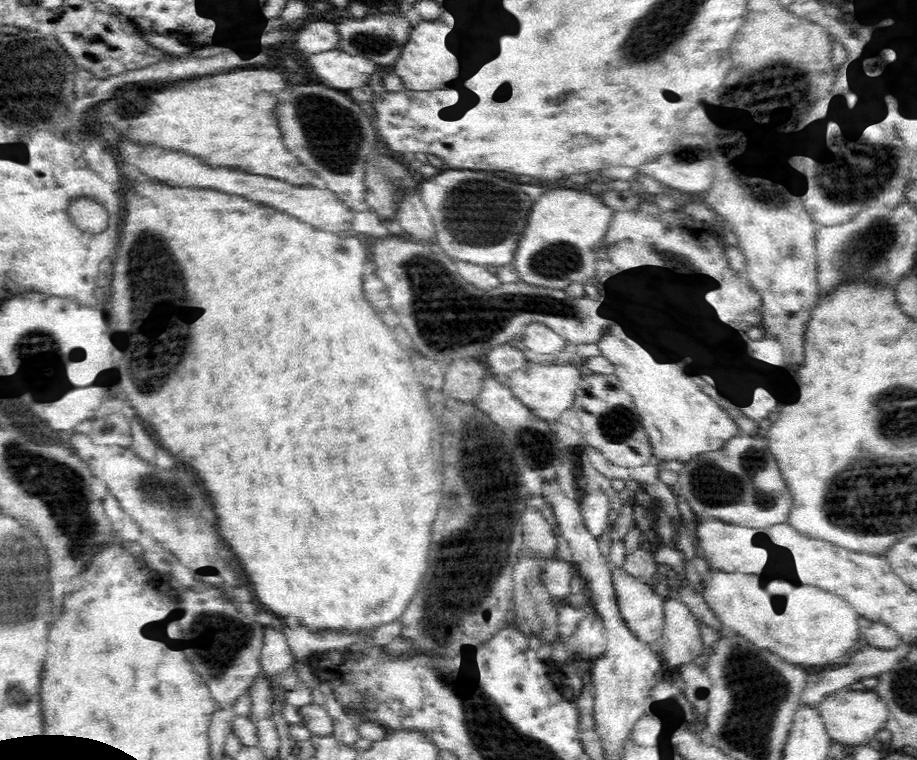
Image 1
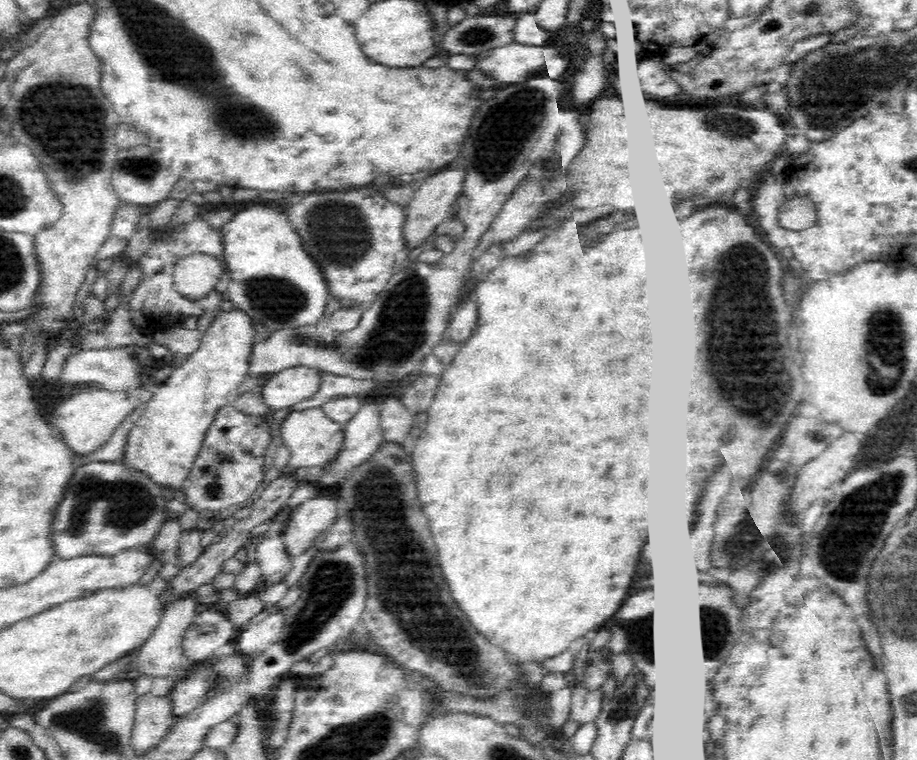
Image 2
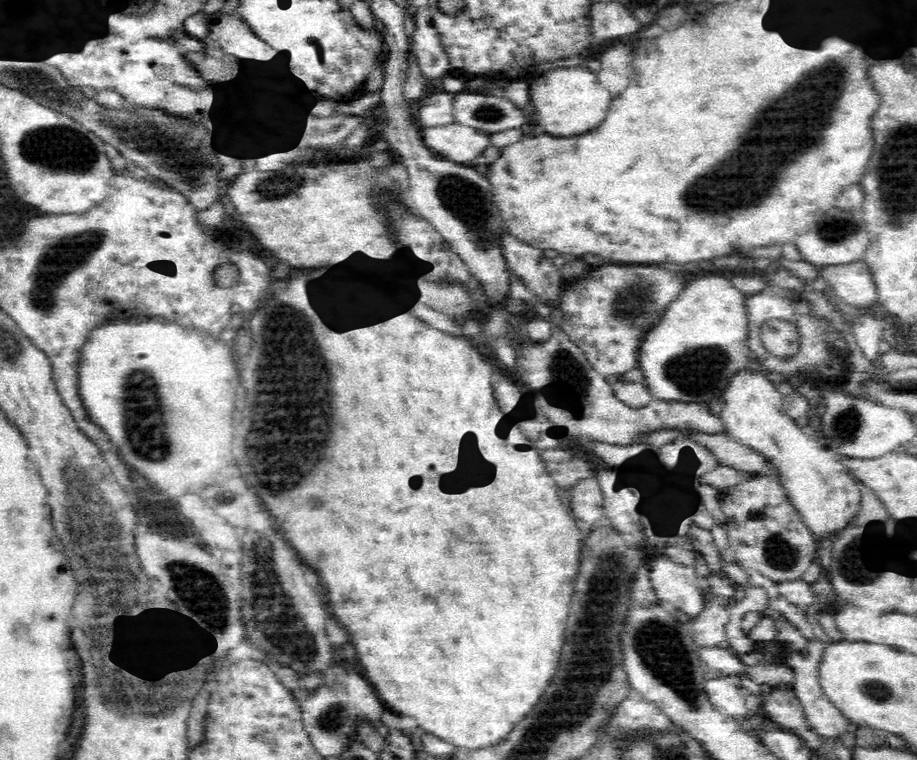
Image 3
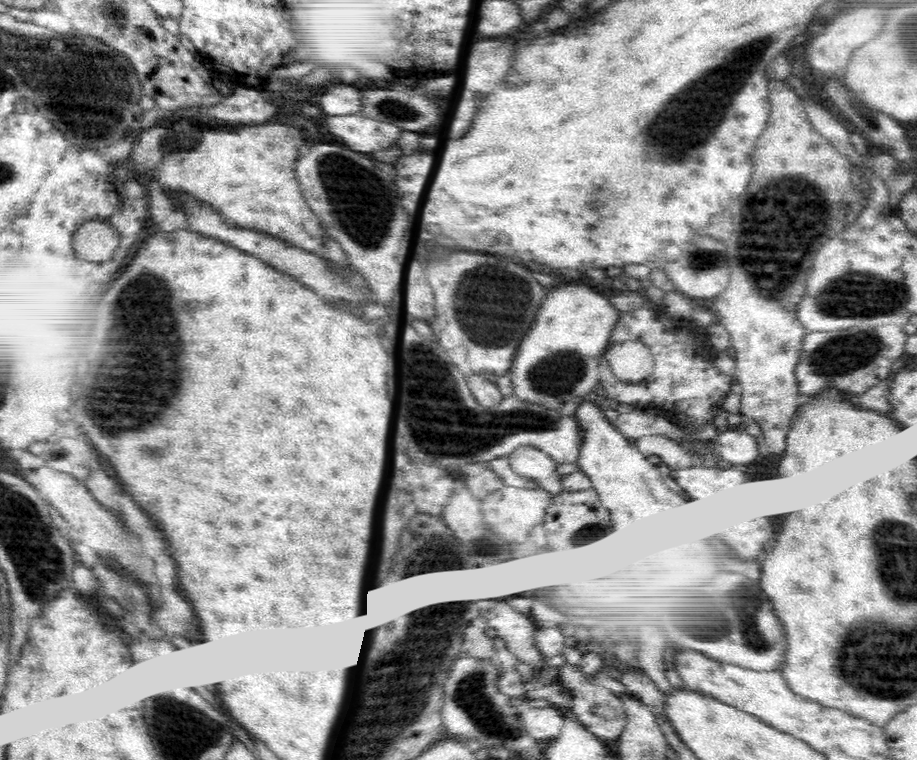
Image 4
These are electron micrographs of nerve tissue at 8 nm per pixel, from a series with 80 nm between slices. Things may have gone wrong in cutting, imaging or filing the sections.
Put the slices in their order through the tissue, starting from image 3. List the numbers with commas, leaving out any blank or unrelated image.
3, 2, 4, 1

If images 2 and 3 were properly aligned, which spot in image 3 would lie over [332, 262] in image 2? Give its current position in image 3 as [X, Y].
[642, 334]

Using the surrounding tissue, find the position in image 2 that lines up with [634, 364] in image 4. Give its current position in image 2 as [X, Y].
[192, 280]

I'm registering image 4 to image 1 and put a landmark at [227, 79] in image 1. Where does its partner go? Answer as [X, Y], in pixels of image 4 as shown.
[266, 132]

